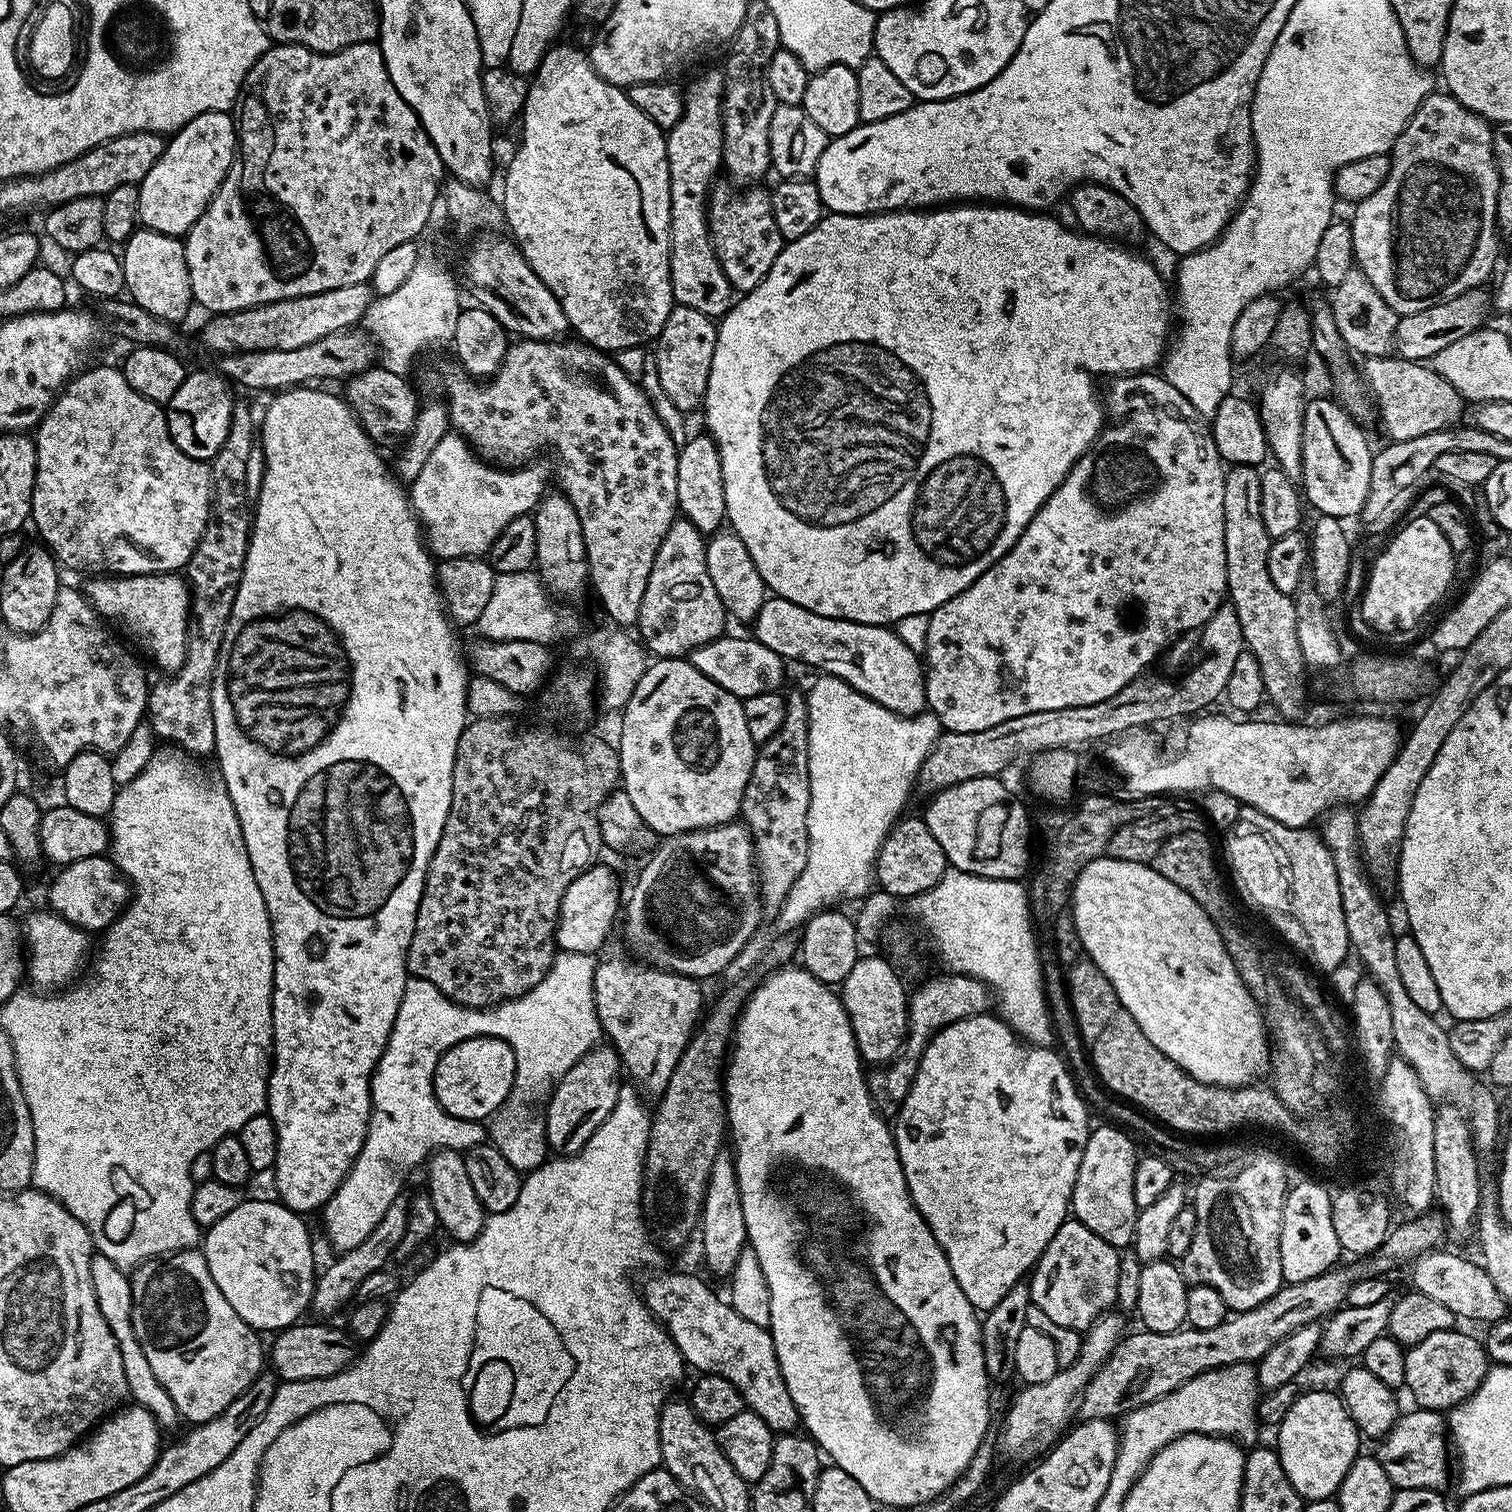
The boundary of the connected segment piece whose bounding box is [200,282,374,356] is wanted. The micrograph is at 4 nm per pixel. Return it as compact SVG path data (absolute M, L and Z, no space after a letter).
M355 283L321 294L302 298L282 299L270 304L247 308L244 311L217 313L200 332L200 342L211 355L249 352L250 350L296 350L332 333L347 331L363 321L364 314L374 299L369 283Z

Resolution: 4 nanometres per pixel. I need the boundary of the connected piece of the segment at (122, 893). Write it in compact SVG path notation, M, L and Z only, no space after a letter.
M107 855L82 858L82 862L63 865L57 872L60 873L53 878L52 885L48 888L47 907L76 928L82 928L89 934L103 933L104 929L109 928L123 914L125 906L128 905L130 885L116 868L116 863Z

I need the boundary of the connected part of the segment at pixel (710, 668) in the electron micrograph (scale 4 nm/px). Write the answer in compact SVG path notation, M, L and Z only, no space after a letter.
M725 634L714 642L698 646L690 653L694 667L702 670L702 674L706 674L710 682L718 682L722 690L730 690L730 694L734 694L742 701L754 698L754 694L777 691L781 687L779 684L784 680L784 667L786 667L784 657L774 654L774 650L762 646L762 642L758 642L755 638L745 636Z

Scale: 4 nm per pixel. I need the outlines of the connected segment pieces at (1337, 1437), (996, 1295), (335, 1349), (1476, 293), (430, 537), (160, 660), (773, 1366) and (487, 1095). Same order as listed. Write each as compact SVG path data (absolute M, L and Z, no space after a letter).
M1301 1391L1300 1397L1286 1410L1286 1418L1278 1426L1280 1432L1274 1447L1280 1453L1282 1470L1290 1478L1290 1486L1298 1490L1300 1499L1330 1500L1342 1486L1346 1470L1361 1455L1362 1433L1350 1418L1344 1401L1336 1392Z
M996 1014L971 1016L948 1024L941 1028L924 1048L914 1082L902 1102L900 1111L894 1117L896 1149L898 1158L902 1162L902 1174L906 1174L906 1186L910 1190L910 1198L930 1226L938 1246L942 1246L950 1262L950 1270L954 1270L954 1278L958 1286L962 1286L962 1294L966 1294L973 1309L981 1313L986 1313L994 1306L998 1306L1006 1290L1010 1290L1010 1286L1021 1283L1022 1278L1027 1277L1035 1269L1036 1261L1046 1250L1050 1238L1054 1238L1054 1234L1070 1216L1074 1182L1078 1178L1082 1150L1086 1150L1090 1131L1090 1123L1088 1124L1090 1108L1077 1091L1076 1082L1072 1079L1061 1053L1056 1050L1051 1052L1052 1050L1048 1046L1022 1042L1014 1029Z
M298 1322L290 1328L281 1329L273 1337L272 1348L268 1350L268 1362L273 1366L273 1373L285 1383L290 1381L321 1380L322 1378L333 1377L334 1374L344 1372L353 1363L358 1355L358 1348L355 1348L356 1340L347 1329L338 1329L334 1324L312 1322L316 1324L304 1324Z
M1481 286L1466 290L1466 294L1458 294L1446 302L1438 302L1426 310L1403 313L1396 327L1395 355L1401 360L1431 361L1432 356L1438 354L1438 350L1446 350L1450 342L1458 342L1458 338L1466 338L1466 334L1477 332L1487 321L1484 319L1488 316L1488 308L1490 312L1493 304L1489 289Z
M447 434L430 453L430 458L410 483L412 511L420 521L423 539L433 557L440 560L462 558L463 556L483 557L488 547L506 530L510 522L519 516L527 516L542 499L544 488L544 468L540 462L527 466L497 466L483 459L479 452L459 434Z
M100 574L82 591L92 608L109 625L117 624L125 637L133 636L148 651L148 656L161 668L161 673L177 672L188 649L190 593L185 577L180 574L154 576L111 576Z
M664 1272L661 1276L652 1276L645 1282L644 1288L642 1284L642 1295L645 1306L652 1311L652 1317L668 1331L689 1369L697 1368L697 1373L726 1378L726 1382L730 1382L742 1394L747 1411L758 1414L758 1418L762 1418L762 1422L766 1422L773 1433L797 1431L800 1415L794 1406L794 1398L790 1398L790 1390L786 1390L772 1333L768 1328L755 1324L739 1307L732 1305L731 1308L726 1301L719 1300L715 1290L702 1277L691 1276L688 1272Z
M475 1036L458 1046L450 1046L440 1056L434 1070L434 1094L454 1118L465 1122L484 1120L496 1115L512 1092L516 1082L514 1050L496 1036Z

